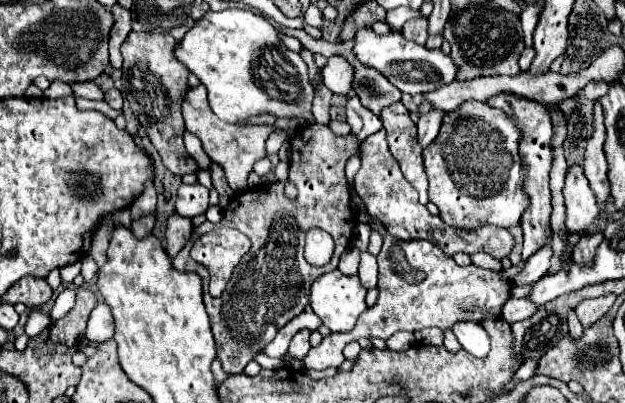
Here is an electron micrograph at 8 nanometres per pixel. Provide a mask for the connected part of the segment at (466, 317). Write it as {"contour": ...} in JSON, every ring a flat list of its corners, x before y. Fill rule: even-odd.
{"contour":[[369,217,369,227,377,233,383,235,383,249,377,255,377,263,379,263,379,299,377,303,367,309,365,313,359,315,355,329,348,333,331,333,324,337,319,347,311,349,305,359,299,359,305,367,309,369,327,369,327,367,341,367,341,363,345,361,343,349,348,342,359,340,359,337,381,337,381,339,389,339,395,331,419,331,423,327,439,327,439,329,451,329,455,323,459,321,475,321,475,323,483,323,487,319,499,319,503,305,511,299,511,281,501,277,501,271,489,271,489,269,481,269,477,265,467,265,467,267,459,267,453,257,447,257,437,245,429,243,429,241,397,241,389,235,389,231,385,231,385,225,377,219]]}

